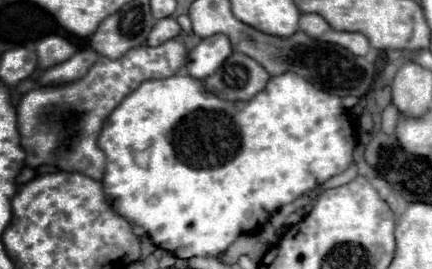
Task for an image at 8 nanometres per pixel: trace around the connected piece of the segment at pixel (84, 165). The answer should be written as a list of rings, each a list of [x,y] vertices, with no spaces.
[[[175,39],[165,41],[159,47],[141,45],[141,47],[135,47],[133,51],[127,51],[121,59],[115,59],[115,61],[99,57],[91,65],[87,75],[77,83],[67,83],[67,85],[59,85],[59,87],[37,87],[37,89],[29,91],[17,105],[17,127],[19,127],[19,135],[21,135],[21,147],[27,153],[25,163],[31,167],[55,165],[63,171],[79,171],[83,175],[89,175],[91,179],[101,179],[103,171],[105,171],[105,155],[97,147],[97,135],[101,133],[103,121],[143,81],[167,79],[167,77],[175,75],[177,69],[183,65],[185,55],[187,55],[187,51],[185,51],[183,43],[179,43]]]

